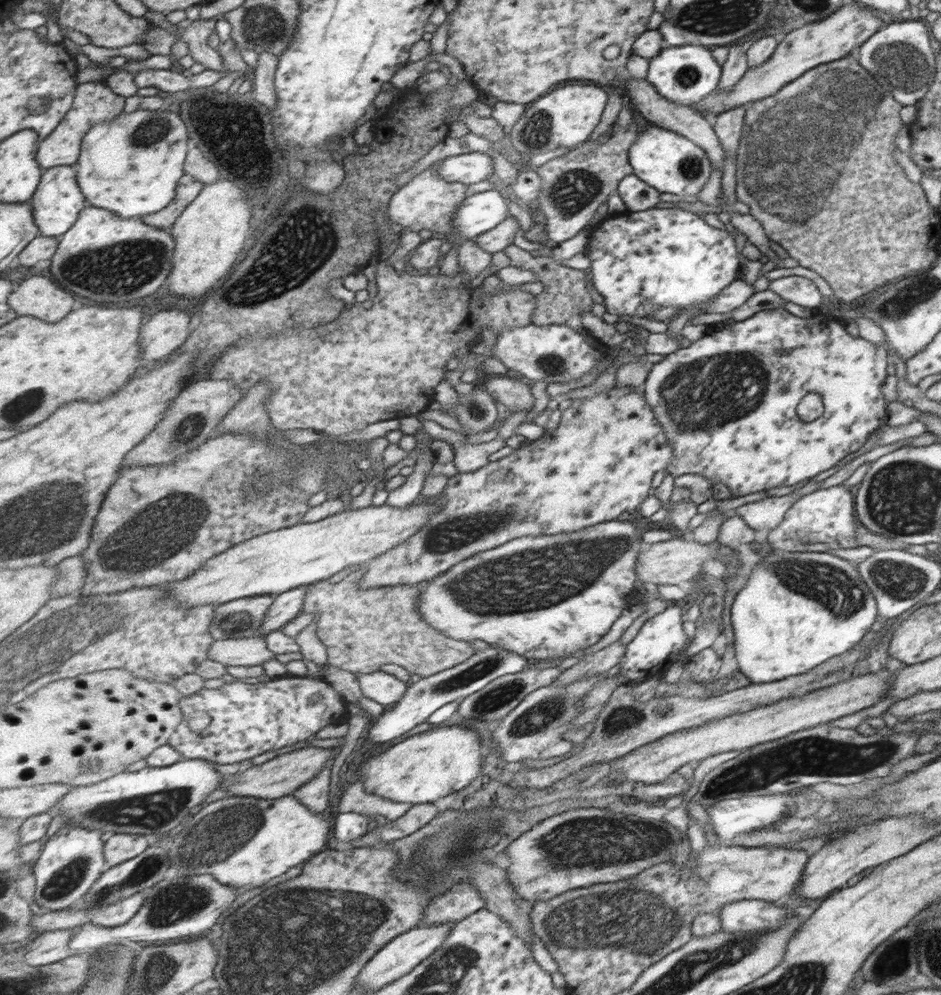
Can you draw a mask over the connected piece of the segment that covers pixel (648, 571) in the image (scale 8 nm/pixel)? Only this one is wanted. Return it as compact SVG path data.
M673 537L665 541L651 543L649 548L639 549L637 560L635 560L635 574L641 582L652 582L658 584L679 585L685 581L691 581L697 573L700 573L704 561L714 560L714 556L721 547L717 541L708 546L695 542L691 537Z

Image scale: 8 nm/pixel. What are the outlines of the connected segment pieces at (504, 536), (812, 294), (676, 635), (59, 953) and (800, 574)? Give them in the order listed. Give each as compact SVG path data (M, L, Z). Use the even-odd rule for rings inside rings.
M614 386L606 393L599 393L596 395L590 394L584 399L575 399L572 405L562 412L560 422L553 432L547 432L539 440L522 444L513 452L513 455L503 458L499 461L491 461L483 468L469 473L457 473L449 478L447 485L443 490L443 497L438 498L441 502L441 510L419 531L414 534L409 540L403 544L392 548L391 551L378 556L365 564L366 573L360 582L361 587L375 588L380 586L395 586L395 585L417 585L423 584L439 577L443 573L447 573L455 565L468 560L473 555L481 552L487 552L494 548L503 546L512 540L521 538L523 536L541 536L541 535L555 535L563 532L577 532L581 529L595 526L599 523L611 522L617 520L625 510L633 510L641 504L641 500L647 496L649 488L651 488L651 476L659 470L663 470L673 458L673 451L665 439L665 435L661 431L661 426L655 420L653 413L647 403L645 402L643 390L633 386L623 386L618 388Z
M785 276L768 282L768 288L786 302L804 306L816 312L821 304L821 295L815 284L801 276Z
M669 603L662 612L651 614L651 617L643 622L633 639L626 644L625 656L619 664L620 674L625 680L647 680L647 676L657 674L657 670L649 668L669 662L679 654L679 648L685 644L685 632L681 628L681 611L677 605Z
M55 930L33 938L26 952L29 966L41 967L54 964L76 954L70 947L75 930Z
M807 550L801 552L788 552L787 558L781 557L781 561L778 560L777 555L774 553L773 560L775 564L775 572L785 580L785 584L791 586L791 590L787 586L783 586L775 576L771 576L766 569L766 566L756 566L751 569L749 574L744 577L744 581L741 585L741 591L734 596L732 600L730 610L730 623L733 631L733 643L734 646L734 657L737 664L737 670L744 674L750 682L771 682L774 680L781 680L787 676L793 676L801 674L803 672L809 672L813 667L818 664L824 663L829 659L836 657L845 656L850 650L857 649L861 640L864 639L865 635L873 633L873 624L877 624L878 620L882 620L877 614L877 603L875 594L868 588L863 581L861 581L860 570L857 569L857 564L853 563L853 560L845 560L845 556L841 558L823 552L809 552Z

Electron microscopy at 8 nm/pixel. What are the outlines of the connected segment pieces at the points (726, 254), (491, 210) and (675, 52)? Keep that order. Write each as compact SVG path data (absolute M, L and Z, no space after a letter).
M651 207L607 217L592 228L590 246L586 251L592 260L593 288L604 297L608 313L670 322L682 308L701 307L735 280L739 258L733 239L726 230L711 228L699 215L678 208Z
M490 189L469 195L454 212L453 234L459 238L475 239L493 230L509 216L509 202L499 190Z
M699 44L662 48L653 58L648 59L647 83L651 84L661 98L679 106L691 107L710 95L718 84L719 66L710 52L704 45Z

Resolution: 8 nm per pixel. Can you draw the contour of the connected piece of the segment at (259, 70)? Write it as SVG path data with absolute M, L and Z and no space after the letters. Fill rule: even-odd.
M261 52L254 67L253 90L255 99L268 108L274 110L278 103L278 94L275 86L275 76L280 56L270 52Z

